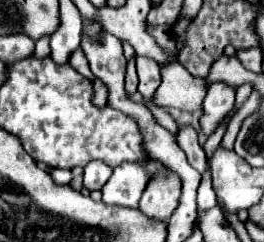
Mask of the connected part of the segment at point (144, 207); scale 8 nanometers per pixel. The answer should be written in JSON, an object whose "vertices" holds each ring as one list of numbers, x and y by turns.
{"vertices":[[173,172,169,180,149,180,143,198,139,202,139,210,151,218,151,220,161,220,167,222,175,208,179,206,179,196,181,196,181,180]]}

